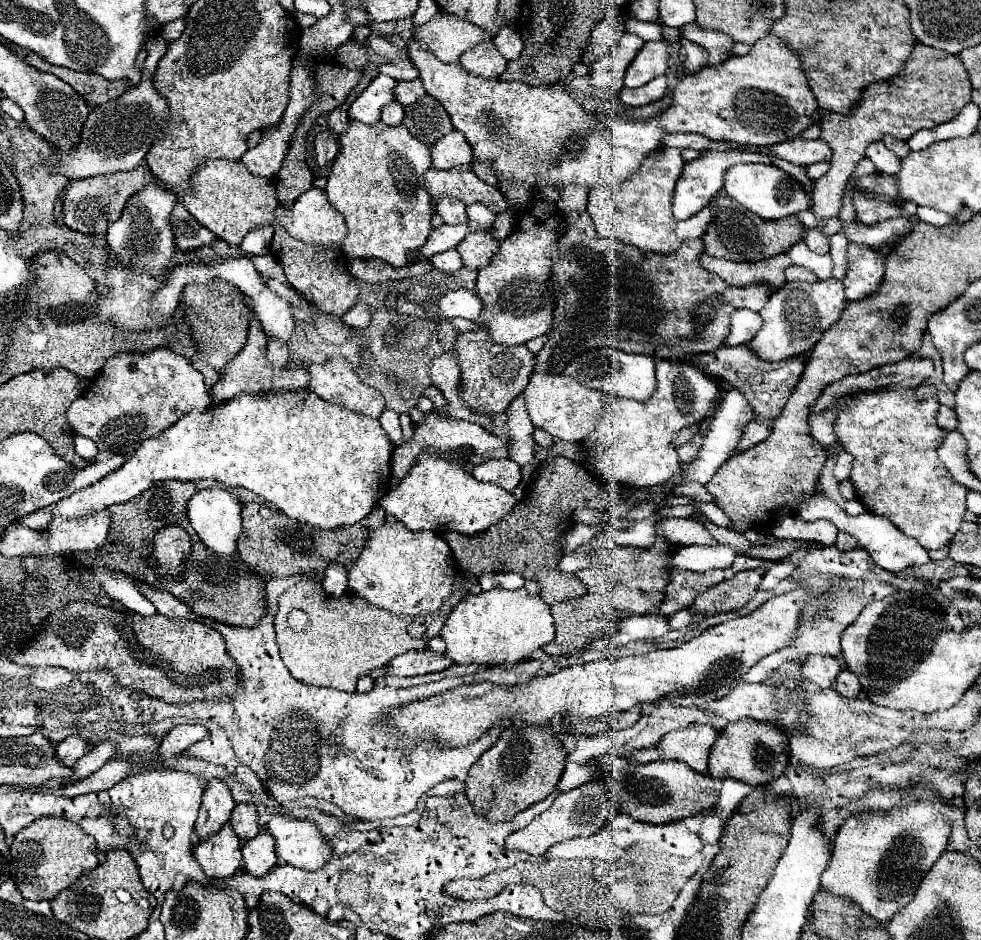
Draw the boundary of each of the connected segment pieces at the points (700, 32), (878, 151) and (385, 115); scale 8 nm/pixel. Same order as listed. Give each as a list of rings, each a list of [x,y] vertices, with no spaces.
[[[688,23],[682,27],[682,37],[698,43],[700,47],[704,47],[708,51],[708,55],[712,55],[712,61],[708,61],[708,67],[716,67],[722,65],[724,61],[728,61],[734,53],[734,45],[736,41],[732,41],[726,33],[722,31],[712,31],[712,29],[702,29],[698,23]]]
[[[872,143],[872,147],[868,147],[866,157],[874,161],[876,171],[880,171],[880,173],[898,175],[898,171],[900,171],[900,159],[890,149],[886,149],[884,143]]]
[[[392,101],[388,105],[382,107],[382,113],[380,113],[380,119],[386,123],[386,125],[400,125],[402,119],[404,119],[404,109],[398,101]]]

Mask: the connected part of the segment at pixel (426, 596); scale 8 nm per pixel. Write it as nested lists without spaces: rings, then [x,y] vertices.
[[[398,521],[398,523],[384,523],[380,529],[376,529],[376,531],[370,535],[370,539],[366,541],[366,547],[364,547],[364,551],[360,553],[360,557],[356,559],[356,563],[354,563],[354,565],[350,565],[350,569],[348,569],[348,589],[350,589],[350,591],[354,591],[356,595],[360,595],[362,599],[366,599],[366,601],[368,601],[368,603],[372,603],[372,605],[386,607],[388,611],[392,611],[392,615],[410,617],[410,619],[412,619],[412,623],[422,623],[426,617],[436,617],[436,615],[438,615],[438,611],[446,605],[446,599],[454,595],[456,581],[458,581],[458,577],[460,577],[462,573],[460,573],[460,567],[454,567],[454,569],[434,569],[434,547],[440,547],[440,545],[434,545],[434,541],[440,541],[440,539],[438,539],[432,531],[418,531],[418,533],[414,533],[414,531],[408,531],[400,521]]]

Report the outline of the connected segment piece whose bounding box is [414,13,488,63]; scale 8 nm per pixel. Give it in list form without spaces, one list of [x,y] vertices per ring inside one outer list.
[[[438,13],[432,21],[414,29],[414,39],[420,39],[428,51],[444,63],[458,61],[464,51],[482,43],[486,37],[488,33],[484,29],[444,13]]]

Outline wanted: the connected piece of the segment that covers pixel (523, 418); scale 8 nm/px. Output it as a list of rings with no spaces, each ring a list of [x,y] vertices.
[[[518,395],[510,403],[506,415],[508,415],[506,417],[506,435],[510,439],[510,457],[522,467],[522,465],[530,463],[534,457],[532,455],[534,453],[534,437],[532,437],[534,425],[528,417],[522,395]]]

